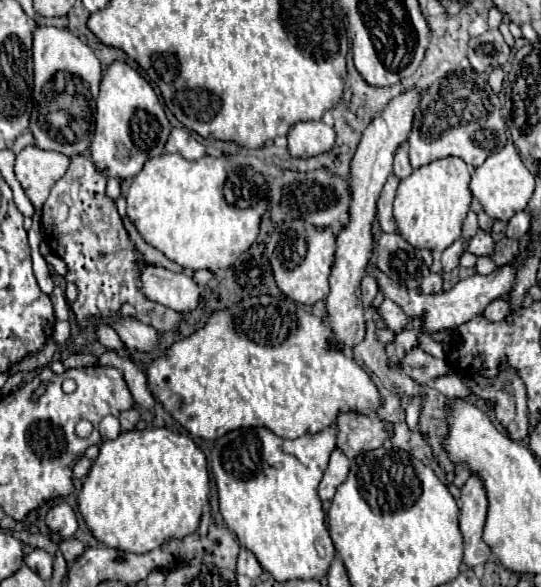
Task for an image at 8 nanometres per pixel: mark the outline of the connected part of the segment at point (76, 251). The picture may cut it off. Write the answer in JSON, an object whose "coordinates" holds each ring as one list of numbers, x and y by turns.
{"coordinates":[[78,154,70,158,66,174,54,184,42,208,44,240,50,250,66,262,66,282,74,282,78,286,78,298,72,304,78,324,88,326,116,316,120,306,130,302,136,308,140,322,154,326,156,330,172,330,182,320,182,314,166,306,158,306,158,302,150,302,138,294,138,266,144,266,144,262,128,238,114,200,104,192,106,182,108,176,100,172,88,156]]}

